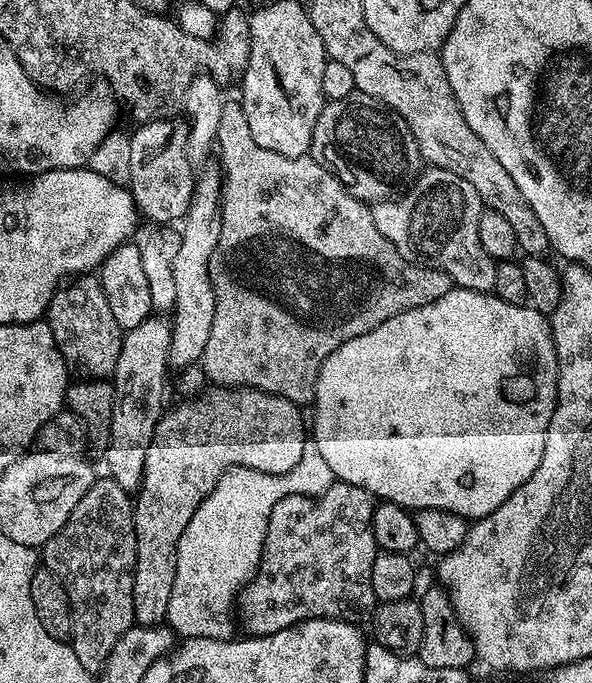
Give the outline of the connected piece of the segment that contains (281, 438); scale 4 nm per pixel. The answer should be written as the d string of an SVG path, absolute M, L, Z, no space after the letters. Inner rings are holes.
M212 386L179 402L181 404L177 408L169 407L160 417L154 438L146 450L146 466L140 490L134 496L134 618L141 628L160 626L167 621L182 530L186 530L190 518L194 518L194 510L198 510L214 486L218 486L218 478L222 478L224 471L234 464L244 464L266 474L286 474L286 470L294 470L294 466L298 466L306 443L306 420L304 424L301 405L257 388Z

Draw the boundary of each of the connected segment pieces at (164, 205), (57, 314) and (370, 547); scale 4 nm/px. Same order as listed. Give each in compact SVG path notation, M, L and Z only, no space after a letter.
M176 119L150 120L131 133L130 191L143 219L153 220L156 226L183 221L196 185L194 162L188 156L189 126L183 119Z
M81 274L61 284L48 303L46 323L54 334L54 342L64 363L74 370L77 377L106 380L116 371L124 332L118 322L114 322L110 302L106 302L106 294L95 275Z
M334 482L321 496L315 498L303 496L302 494L294 494L293 496L282 498L282 502L278 502L270 514L270 522L266 530L266 538L264 539L262 554L260 555L260 564L256 567L256 573L240 589L238 595L239 627L241 624L248 636L269 636L283 628L299 626L303 620L347 620L356 622L359 621L359 616L365 615L364 617L367 617L378 604L374 594L374 586L370 586L370 570L374 570L374 558L378 551L374 542L374 526L372 525L377 503L377 497L373 496L372 493L362 490L353 484L345 484L343 482Z

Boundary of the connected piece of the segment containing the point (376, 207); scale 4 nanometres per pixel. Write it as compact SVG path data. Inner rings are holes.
M431 166L425 167L412 187L399 198L377 200L371 205L374 226L382 230L406 262L441 268L455 287L492 292L497 261L482 250L478 239L478 218L484 209L478 190L474 190L466 178Z

